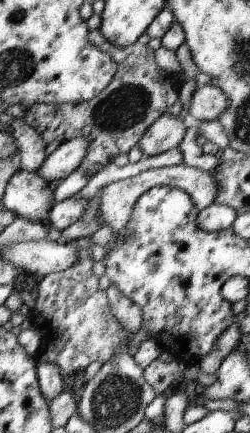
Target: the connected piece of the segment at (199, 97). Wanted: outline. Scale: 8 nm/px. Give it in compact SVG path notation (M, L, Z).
M196 86L188 114L202 122L216 122L228 108L228 96L216 86Z

